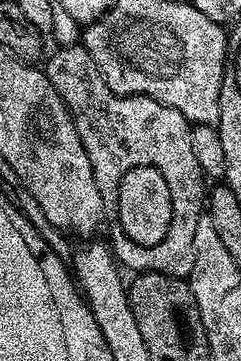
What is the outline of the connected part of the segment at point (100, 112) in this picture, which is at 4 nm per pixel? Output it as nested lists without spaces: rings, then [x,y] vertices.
[[[81,44],[58,46],[55,51],[44,63],[44,69],[48,80],[56,88],[56,92],[60,92],[74,118],[76,132],[80,132],[80,140],[84,144],[84,152],[88,152],[92,172],[96,176],[96,188],[100,188],[100,196],[114,196],[114,186],[118,196],[120,184],[116,182],[118,178],[130,174],[132,168],[128,166],[134,162],[162,166],[166,174],[164,178],[172,186],[174,194],[174,222],[178,222],[178,254],[174,256],[172,264],[160,266],[166,268],[168,276],[189,279],[194,263],[196,228],[204,217],[204,203],[208,198],[207,183],[204,181],[200,164],[196,164],[196,155],[192,152],[192,123],[180,112],[176,112],[176,108],[160,104],[160,100],[152,100],[143,94],[113,94],[104,76],[100,76],[100,68],[96,68],[92,56]]]

